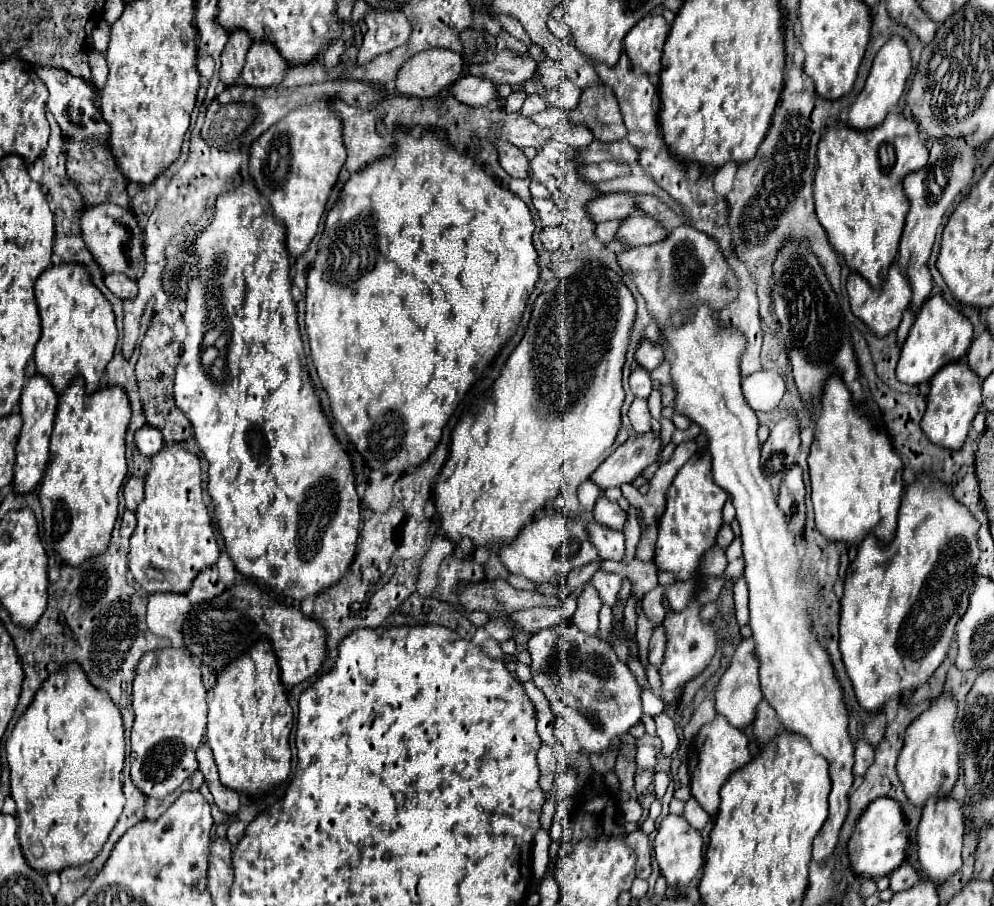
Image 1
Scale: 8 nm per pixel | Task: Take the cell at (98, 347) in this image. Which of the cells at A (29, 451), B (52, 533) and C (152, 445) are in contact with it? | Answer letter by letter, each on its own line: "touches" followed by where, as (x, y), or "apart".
A: touches (49, 382)
B: touches (84, 386)
C: apart

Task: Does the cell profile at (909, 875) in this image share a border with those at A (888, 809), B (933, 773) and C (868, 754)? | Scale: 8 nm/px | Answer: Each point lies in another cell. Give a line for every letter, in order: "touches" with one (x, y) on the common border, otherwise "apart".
A: touches (896, 868)
B: apart
C: apart

